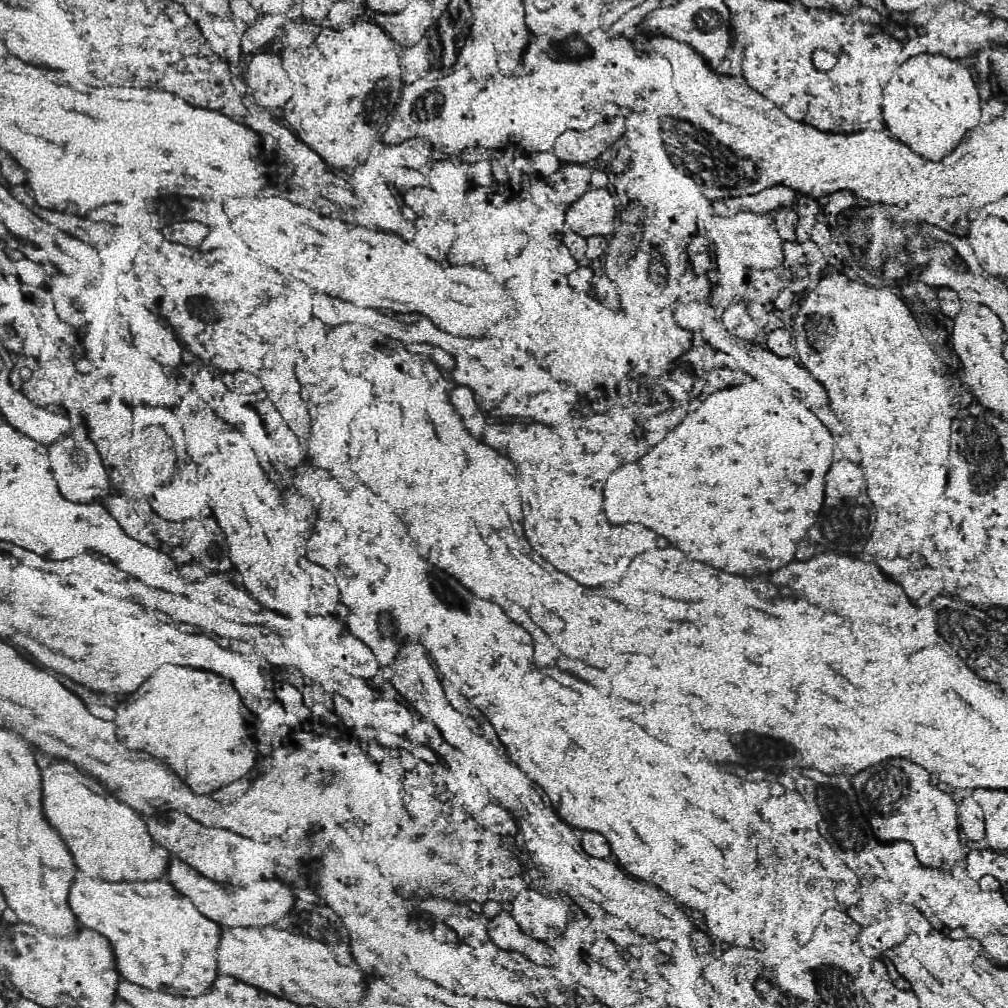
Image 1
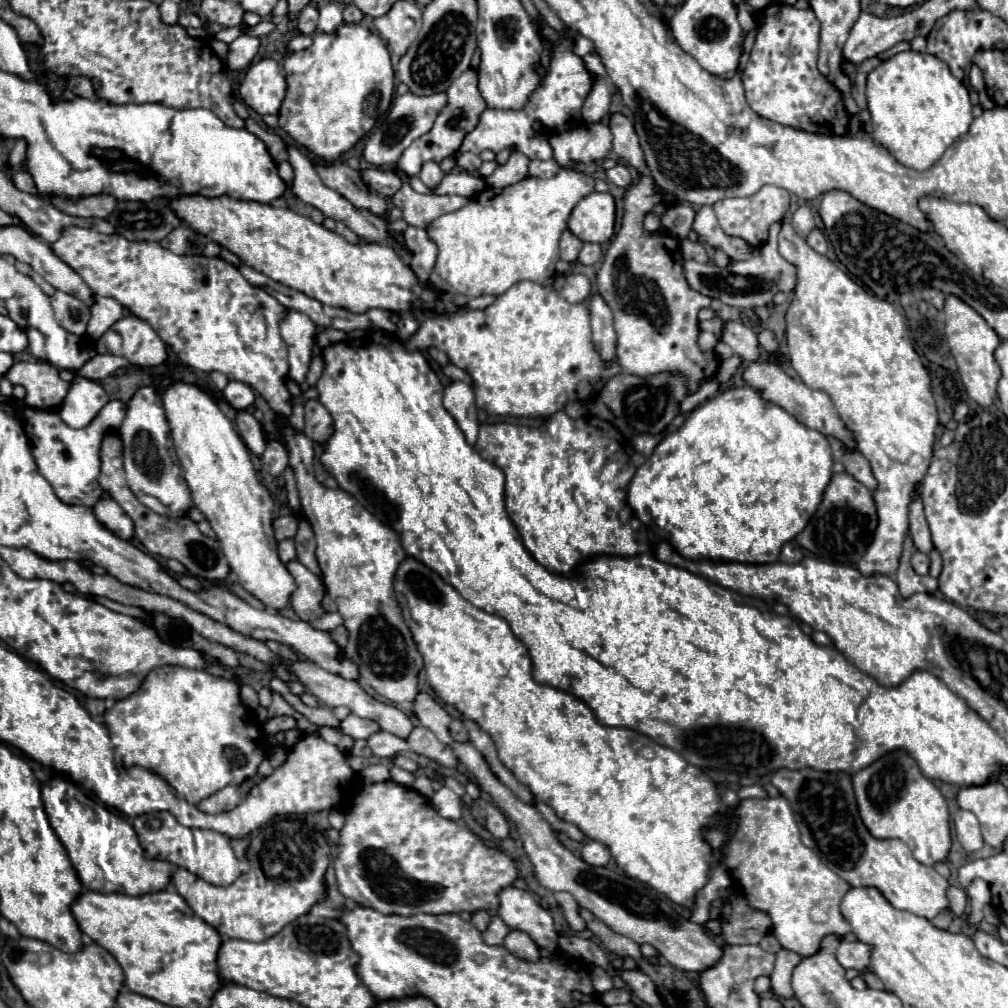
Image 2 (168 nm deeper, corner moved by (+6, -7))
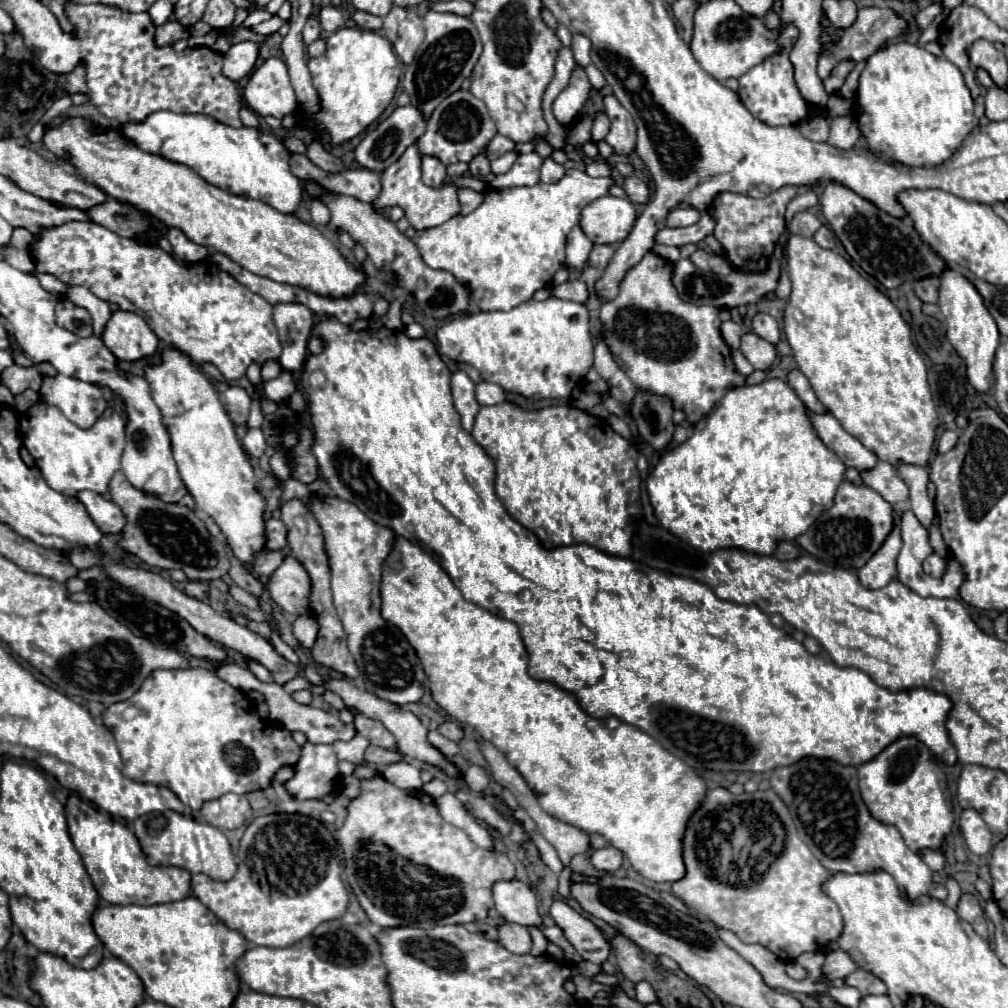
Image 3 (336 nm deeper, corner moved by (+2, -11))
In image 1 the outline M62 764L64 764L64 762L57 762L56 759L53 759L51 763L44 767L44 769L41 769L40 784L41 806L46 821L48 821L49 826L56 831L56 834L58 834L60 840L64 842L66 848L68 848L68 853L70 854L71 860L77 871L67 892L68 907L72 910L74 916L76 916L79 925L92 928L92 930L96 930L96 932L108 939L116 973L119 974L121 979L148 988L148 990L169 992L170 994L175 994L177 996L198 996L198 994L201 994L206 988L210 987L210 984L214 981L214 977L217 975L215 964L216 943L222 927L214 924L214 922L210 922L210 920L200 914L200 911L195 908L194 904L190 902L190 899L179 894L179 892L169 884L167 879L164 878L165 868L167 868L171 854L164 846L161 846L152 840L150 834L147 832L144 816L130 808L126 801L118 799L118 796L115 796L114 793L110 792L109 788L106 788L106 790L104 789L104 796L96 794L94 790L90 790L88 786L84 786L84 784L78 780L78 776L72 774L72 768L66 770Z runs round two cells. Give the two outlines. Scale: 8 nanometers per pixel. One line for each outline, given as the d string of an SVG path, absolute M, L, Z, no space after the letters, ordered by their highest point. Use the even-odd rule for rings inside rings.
M53 759L40 771L41 806L46 821L52 827L70 854L77 873L81 876L102 878L116 882L117 880L144 881L164 876L170 852L152 840L147 832L144 816L130 808L126 801L118 799L109 788L104 789L104 796L96 794L88 786L84 786L78 776L72 774L72 768L66 770L64 762Z
M77 873L67 903L79 925L92 928L110 943L116 973L132 984L177 996L198 996L216 977L216 943L222 927L200 914L164 876L153 880L110 882Z

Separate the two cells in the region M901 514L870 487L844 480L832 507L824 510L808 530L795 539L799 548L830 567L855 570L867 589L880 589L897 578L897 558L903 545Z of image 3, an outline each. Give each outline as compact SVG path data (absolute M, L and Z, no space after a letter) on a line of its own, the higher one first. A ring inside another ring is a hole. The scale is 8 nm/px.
M844 480L832 507L824 510L808 530L795 539L799 548L830 567L859 570L878 551L893 529L895 508L870 487Z
M900 510L894 511L893 529L871 559L856 571L867 589L880 589L897 578L897 558L903 545L901 514Z

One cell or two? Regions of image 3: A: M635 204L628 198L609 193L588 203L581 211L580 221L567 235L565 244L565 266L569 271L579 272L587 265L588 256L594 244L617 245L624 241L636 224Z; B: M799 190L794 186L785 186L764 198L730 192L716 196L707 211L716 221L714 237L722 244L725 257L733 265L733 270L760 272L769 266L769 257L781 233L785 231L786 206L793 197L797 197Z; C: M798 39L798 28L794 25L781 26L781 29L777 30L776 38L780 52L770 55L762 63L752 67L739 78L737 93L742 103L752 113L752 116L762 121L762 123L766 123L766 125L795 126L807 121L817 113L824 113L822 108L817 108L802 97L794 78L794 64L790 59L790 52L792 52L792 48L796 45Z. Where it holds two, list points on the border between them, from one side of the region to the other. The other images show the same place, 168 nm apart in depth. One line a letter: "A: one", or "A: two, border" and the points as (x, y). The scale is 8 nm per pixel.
A: two, border (578, 225), (586, 235), (595, 243)
B: one
C: one

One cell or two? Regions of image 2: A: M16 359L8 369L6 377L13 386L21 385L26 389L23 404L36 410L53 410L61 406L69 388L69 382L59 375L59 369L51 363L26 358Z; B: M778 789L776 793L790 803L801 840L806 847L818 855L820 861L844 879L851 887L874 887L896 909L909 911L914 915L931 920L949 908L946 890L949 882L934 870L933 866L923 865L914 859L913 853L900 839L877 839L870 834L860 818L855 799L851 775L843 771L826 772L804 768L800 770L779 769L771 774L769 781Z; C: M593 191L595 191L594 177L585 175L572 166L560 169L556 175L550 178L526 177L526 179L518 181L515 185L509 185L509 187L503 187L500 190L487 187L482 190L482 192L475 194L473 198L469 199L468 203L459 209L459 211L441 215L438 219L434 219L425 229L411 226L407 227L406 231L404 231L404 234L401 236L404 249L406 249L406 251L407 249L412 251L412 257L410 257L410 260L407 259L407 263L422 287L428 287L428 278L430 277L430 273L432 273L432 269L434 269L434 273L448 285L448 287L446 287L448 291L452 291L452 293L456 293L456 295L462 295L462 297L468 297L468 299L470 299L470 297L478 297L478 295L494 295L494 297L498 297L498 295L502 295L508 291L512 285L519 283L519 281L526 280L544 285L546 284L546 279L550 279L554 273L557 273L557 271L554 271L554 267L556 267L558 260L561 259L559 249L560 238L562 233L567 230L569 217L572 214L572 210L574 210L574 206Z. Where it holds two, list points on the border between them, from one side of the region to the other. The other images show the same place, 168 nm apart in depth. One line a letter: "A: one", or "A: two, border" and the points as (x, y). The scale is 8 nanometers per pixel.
A: one
B: one
C: two, border (425, 229), (425, 233), (437, 249), (433, 264), (434, 268)

